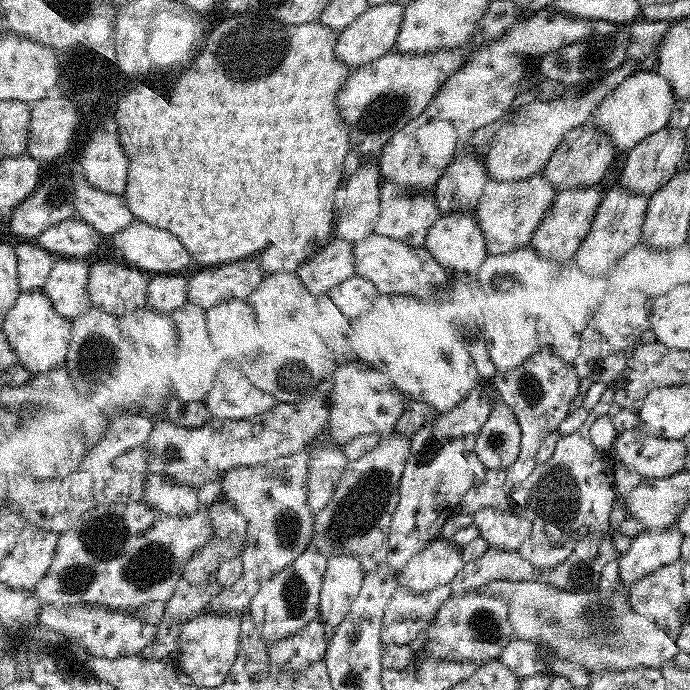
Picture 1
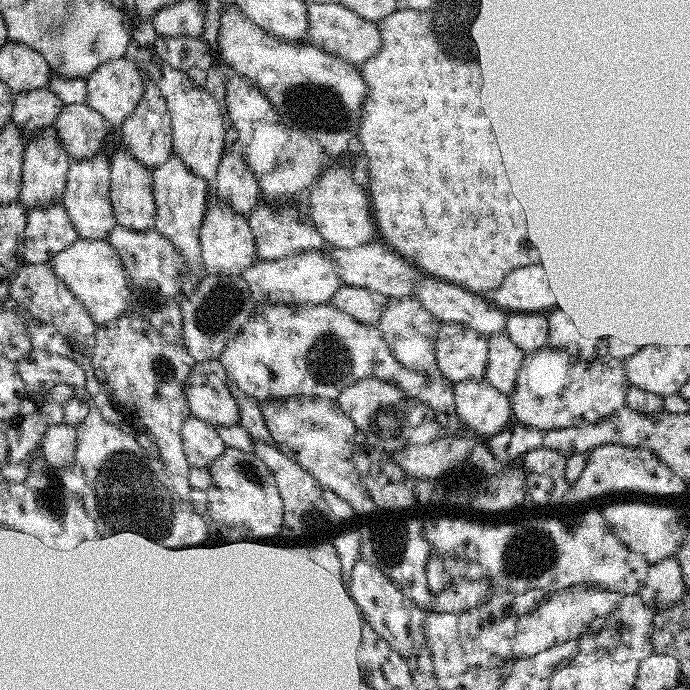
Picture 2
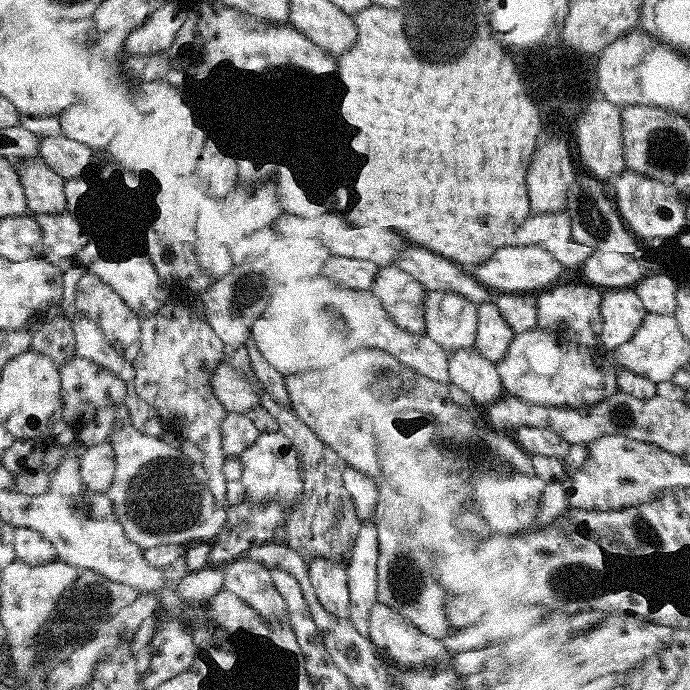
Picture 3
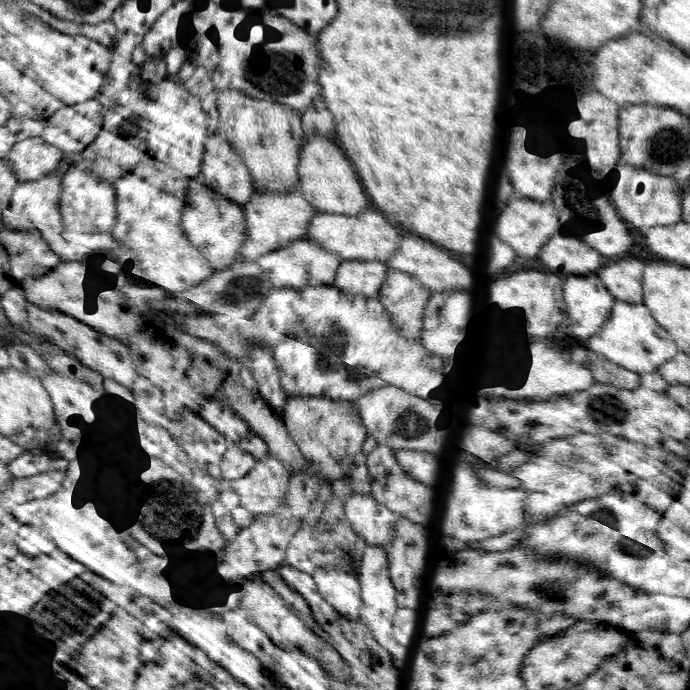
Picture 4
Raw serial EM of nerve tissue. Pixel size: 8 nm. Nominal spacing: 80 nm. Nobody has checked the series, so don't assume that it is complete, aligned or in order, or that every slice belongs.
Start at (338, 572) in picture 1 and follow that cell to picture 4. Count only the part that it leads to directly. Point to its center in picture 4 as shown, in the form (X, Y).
(342, 591)

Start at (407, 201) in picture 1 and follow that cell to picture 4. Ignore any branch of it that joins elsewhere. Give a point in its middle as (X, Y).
(273, 220)

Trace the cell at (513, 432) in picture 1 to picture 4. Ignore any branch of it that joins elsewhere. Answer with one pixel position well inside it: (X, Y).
(236, 465)

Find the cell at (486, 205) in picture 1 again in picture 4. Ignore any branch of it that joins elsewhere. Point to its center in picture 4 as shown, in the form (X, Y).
(150, 204)

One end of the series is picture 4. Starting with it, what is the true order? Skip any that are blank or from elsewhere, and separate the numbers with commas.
4, 3, 2, 1

